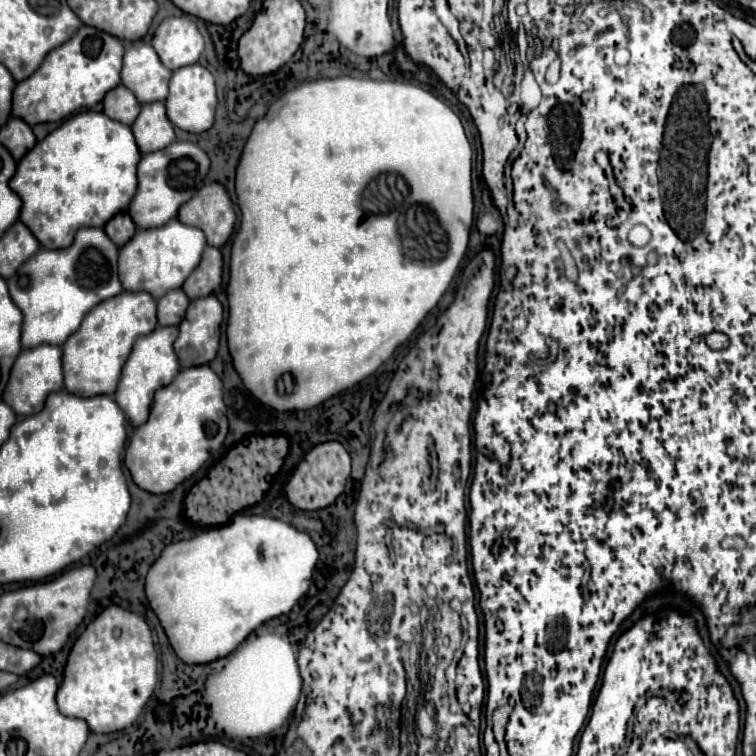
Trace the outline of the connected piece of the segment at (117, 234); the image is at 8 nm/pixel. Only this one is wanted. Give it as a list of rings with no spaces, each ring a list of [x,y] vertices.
[[[117,213],[117,215],[105,225],[105,233],[109,235],[109,239],[111,239],[117,247],[121,247],[121,245],[125,245],[125,243],[133,237],[135,225],[133,225],[133,221],[131,221],[131,217],[129,217],[127,213]]]

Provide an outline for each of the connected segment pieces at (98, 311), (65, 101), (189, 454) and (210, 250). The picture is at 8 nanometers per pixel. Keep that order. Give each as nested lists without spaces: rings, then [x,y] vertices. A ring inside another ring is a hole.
[[[123,291],[117,297],[99,303],[85,315],[77,333],[73,333],[63,345],[65,389],[81,397],[113,395],[135,339],[151,333],[155,327],[155,299],[149,297],[149,293]]]
[[[83,25],[69,41],[49,51],[37,73],[17,83],[13,91],[11,115],[21,117],[29,125],[37,125],[47,121],[61,121],[79,109],[89,109],[97,105],[109,89],[121,83],[121,57],[123,43],[117,37]]]
[[[209,365],[181,369],[173,383],[155,393],[147,423],[135,429],[135,435],[125,449],[125,465],[141,489],[149,493],[169,493],[211,457],[213,449],[207,435],[225,435],[225,431],[227,417],[221,379]]]
[[[207,245],[201,263],[197,265],[197,269],[183,283],[183,291],[187,293],[189,299],[207,297],[207,295],[211,295],[219,287],[221,273],[223,273],[221,251],[217,247]]]

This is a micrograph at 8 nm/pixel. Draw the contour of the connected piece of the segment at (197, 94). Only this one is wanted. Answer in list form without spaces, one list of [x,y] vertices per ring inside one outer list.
[[[199,63],[173,71],[173,77],[169,81],[169,97],[165,101],[165,107],[167,107],[169,121],[183,131],[203,133],[203,131],[211,129],[213,117],[215,117],[215,107],[217,107],[215,79],[213,79],[211,72]]]

